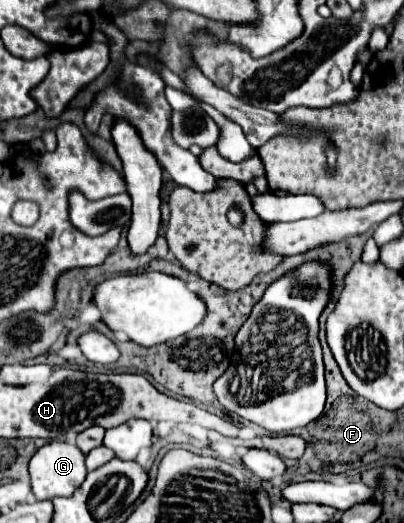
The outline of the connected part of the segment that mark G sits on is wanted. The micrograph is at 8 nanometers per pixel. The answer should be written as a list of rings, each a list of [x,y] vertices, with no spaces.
[[[51,441],[43,445],[29,463],[31,475],[31,489],[37,499],[53,499],[53,497],[71,497],[71,493],[83,483],[87,469],[85,469],[85,455],[77,445],[65,441]]]

